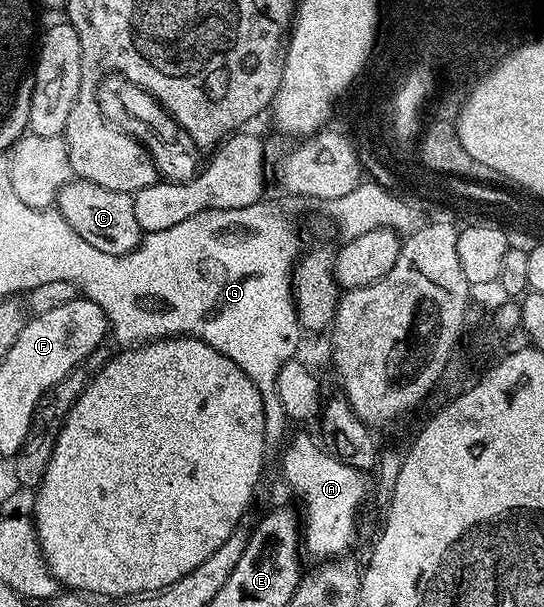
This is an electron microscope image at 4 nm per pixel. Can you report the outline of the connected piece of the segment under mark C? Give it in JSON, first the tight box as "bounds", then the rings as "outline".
{"bounds":[56,180,144,255],"outline":[[[71,180],[58,194],[56,210],[77,234],[92,244],[92,248],[100,248],[100,252],[124,255],[142,243],[144,231],[136,218],[134,199],[124,192],[112,192],[112,188],[100,188],[100,184]]]}

